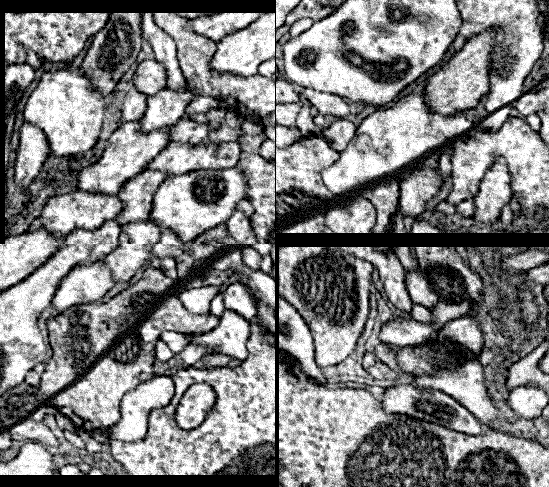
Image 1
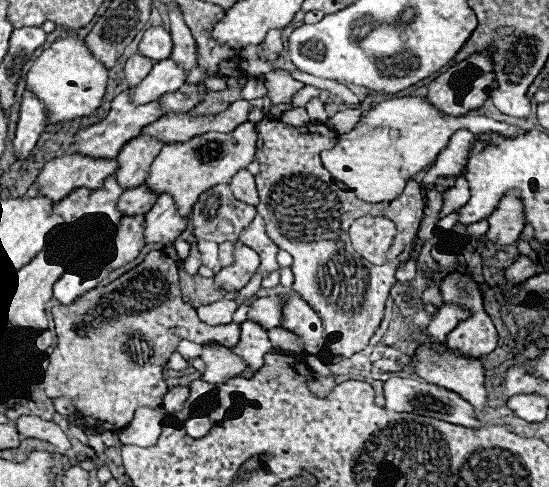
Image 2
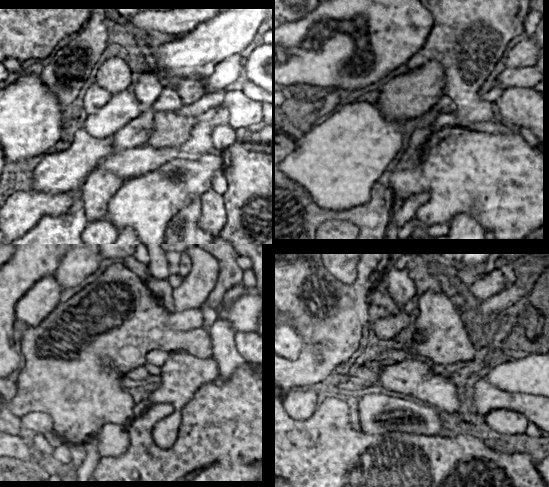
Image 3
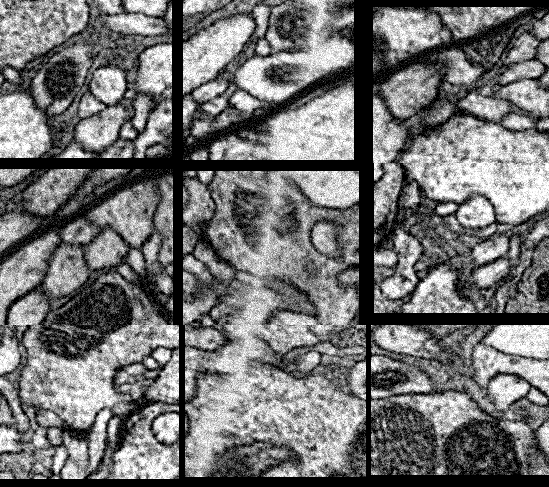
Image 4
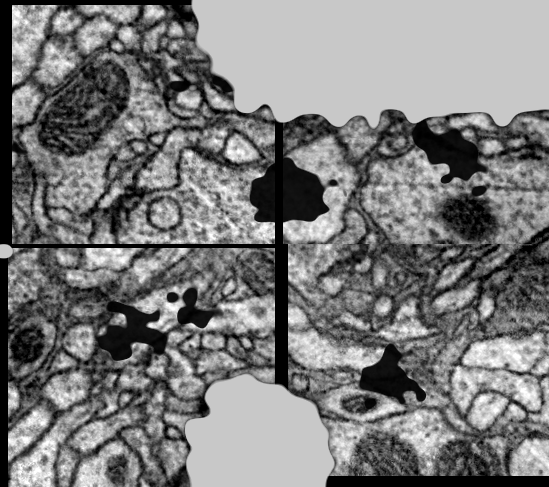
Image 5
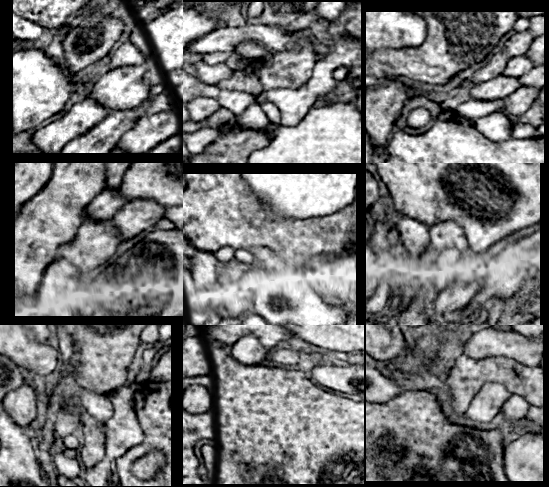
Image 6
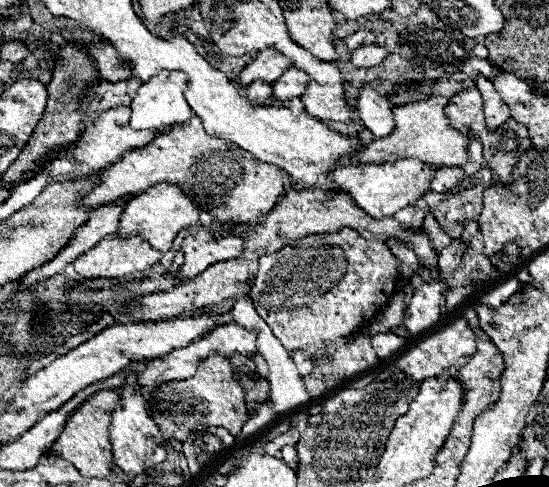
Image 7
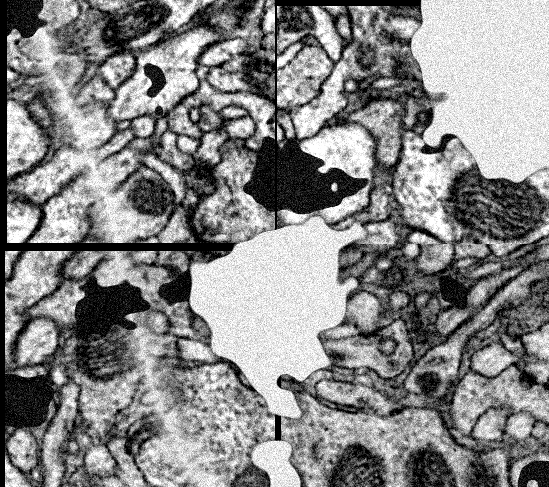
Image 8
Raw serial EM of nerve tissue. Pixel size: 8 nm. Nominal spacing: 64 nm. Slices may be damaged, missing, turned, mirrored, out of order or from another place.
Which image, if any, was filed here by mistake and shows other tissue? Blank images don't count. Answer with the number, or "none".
7

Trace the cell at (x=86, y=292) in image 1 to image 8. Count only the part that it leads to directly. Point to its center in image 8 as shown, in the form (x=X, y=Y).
(x=37, y=344)

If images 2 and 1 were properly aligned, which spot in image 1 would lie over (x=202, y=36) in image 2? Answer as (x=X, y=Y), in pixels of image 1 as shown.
(x=194, y=72)

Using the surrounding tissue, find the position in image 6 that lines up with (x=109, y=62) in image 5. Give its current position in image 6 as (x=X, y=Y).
(x=160, y=242)

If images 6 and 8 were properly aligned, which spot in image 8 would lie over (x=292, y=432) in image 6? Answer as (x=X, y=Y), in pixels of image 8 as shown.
(x=302, y=450)

